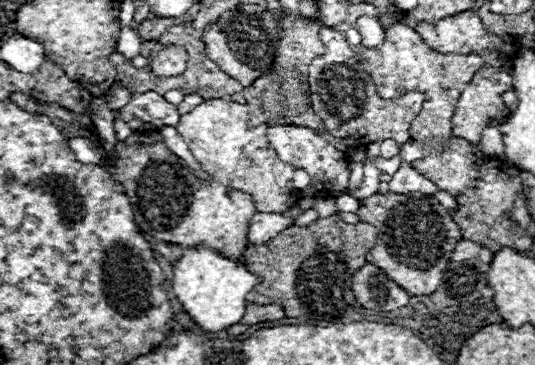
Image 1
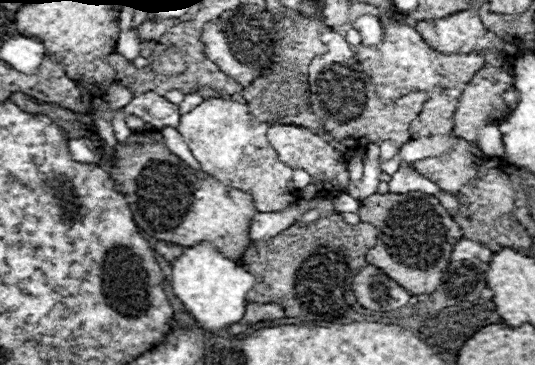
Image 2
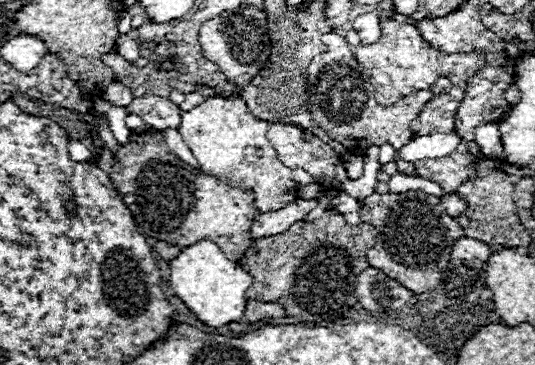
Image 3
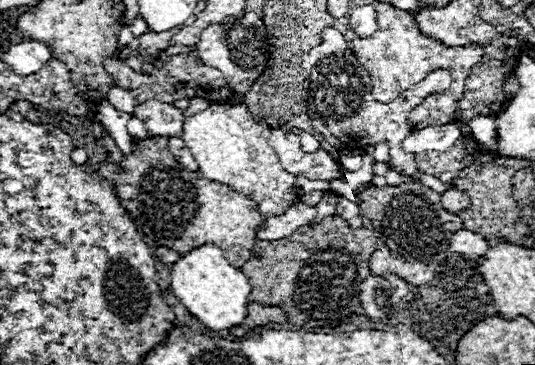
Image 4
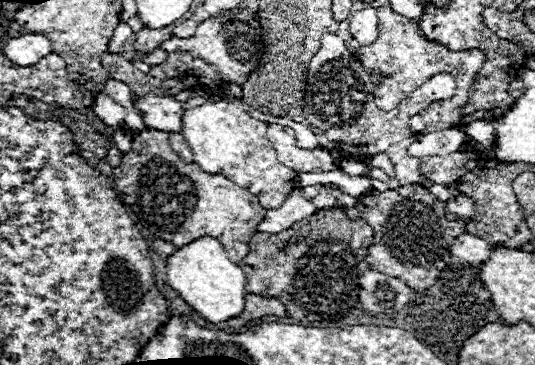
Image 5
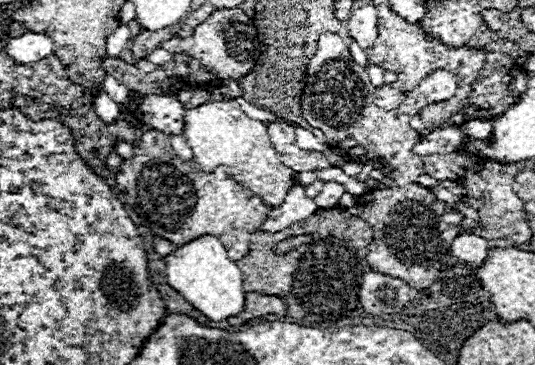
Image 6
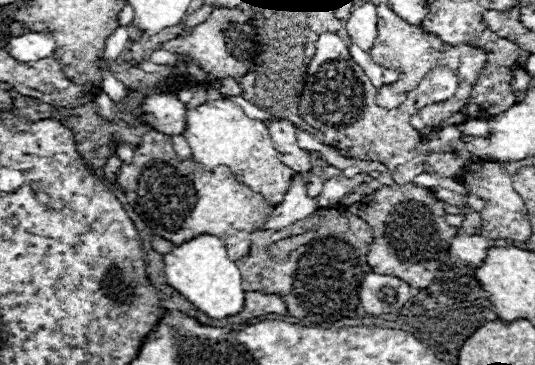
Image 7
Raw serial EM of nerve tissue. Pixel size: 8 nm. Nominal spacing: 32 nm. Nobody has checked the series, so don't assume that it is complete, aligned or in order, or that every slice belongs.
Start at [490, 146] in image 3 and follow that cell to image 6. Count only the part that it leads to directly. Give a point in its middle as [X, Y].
[480, 129]

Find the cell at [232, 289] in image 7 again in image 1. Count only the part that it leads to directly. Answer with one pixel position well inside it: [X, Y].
[213, 291]

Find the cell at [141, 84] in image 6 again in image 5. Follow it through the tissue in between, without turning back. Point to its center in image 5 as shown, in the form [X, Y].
[181, 72]

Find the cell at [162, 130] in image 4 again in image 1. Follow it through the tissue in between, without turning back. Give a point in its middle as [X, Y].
[150, 108]

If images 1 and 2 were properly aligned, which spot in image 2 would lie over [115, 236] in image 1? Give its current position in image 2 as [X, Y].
[115, 236]

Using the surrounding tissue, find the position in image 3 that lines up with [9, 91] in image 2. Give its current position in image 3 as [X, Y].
[9, 91]

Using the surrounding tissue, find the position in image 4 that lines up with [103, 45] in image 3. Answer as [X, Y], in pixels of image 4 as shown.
[105, 51]

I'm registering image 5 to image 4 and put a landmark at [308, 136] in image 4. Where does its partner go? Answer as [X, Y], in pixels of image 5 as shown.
[306, 130]

